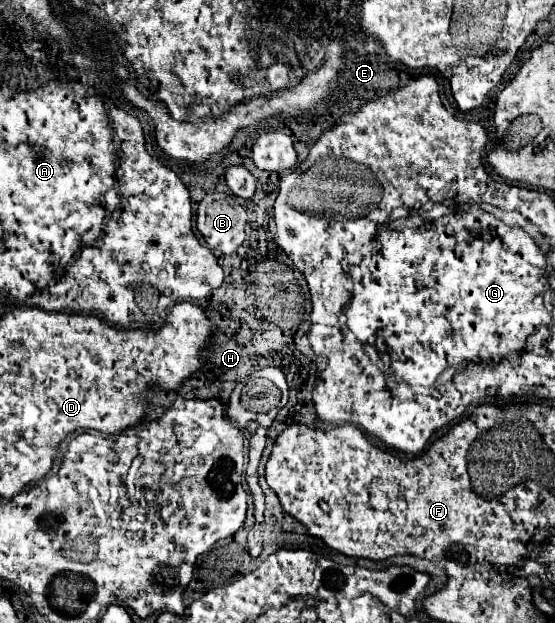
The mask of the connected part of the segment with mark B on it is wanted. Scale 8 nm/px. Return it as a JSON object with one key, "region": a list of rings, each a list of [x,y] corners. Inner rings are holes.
{"region":[[[210,193],[202,199],[196,213],[196,227],[208,247],[222,253],[236,253],[244,243],[246,207],[230,193]]]}

